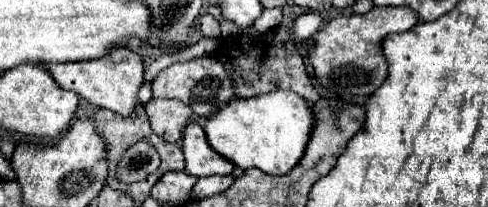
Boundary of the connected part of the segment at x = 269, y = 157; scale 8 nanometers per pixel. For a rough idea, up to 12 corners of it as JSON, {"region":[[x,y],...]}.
{"region":[[292,91],[232,99],[210,147],[240,169],[286,175],[314,117]]}

